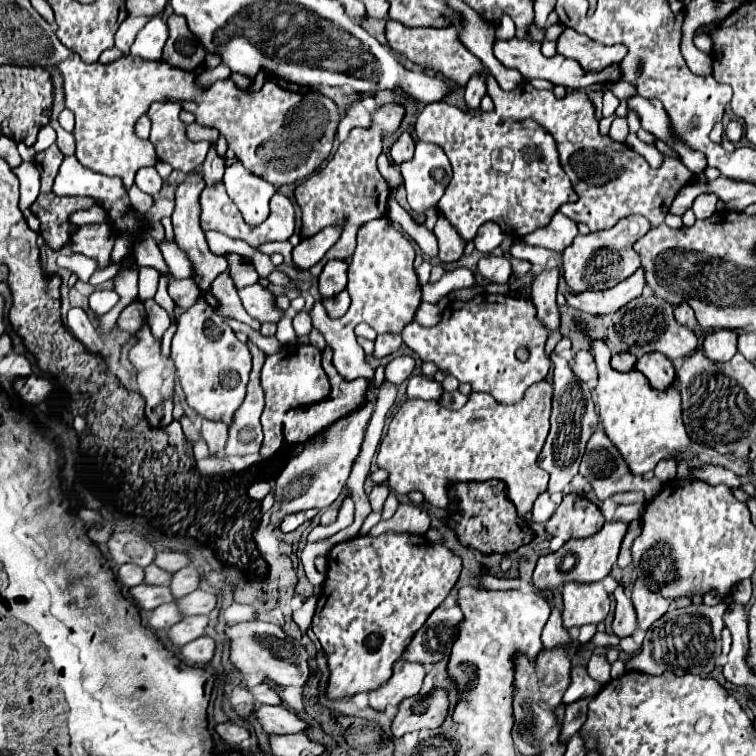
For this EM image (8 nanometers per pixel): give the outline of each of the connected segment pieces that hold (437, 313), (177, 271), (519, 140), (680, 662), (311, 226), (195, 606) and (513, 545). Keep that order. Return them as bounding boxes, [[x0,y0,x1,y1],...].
[[414,302,442,326],[160,240,194,278],[414,102,578,240],[626,602,726,676],[296,104,404,276],[176,590,218,616],[448,480,534,554]]

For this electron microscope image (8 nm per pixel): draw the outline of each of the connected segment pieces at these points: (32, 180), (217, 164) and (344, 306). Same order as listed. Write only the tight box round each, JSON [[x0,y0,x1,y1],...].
[[14,162,40,212],[202,142,226,184],[322,290,350,318]]

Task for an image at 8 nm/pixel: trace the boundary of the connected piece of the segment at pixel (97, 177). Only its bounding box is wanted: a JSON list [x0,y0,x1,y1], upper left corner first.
[52,156,148,242]

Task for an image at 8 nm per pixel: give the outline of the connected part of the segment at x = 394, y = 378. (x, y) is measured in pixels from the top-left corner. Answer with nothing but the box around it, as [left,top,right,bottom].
[386,356,414,386]

